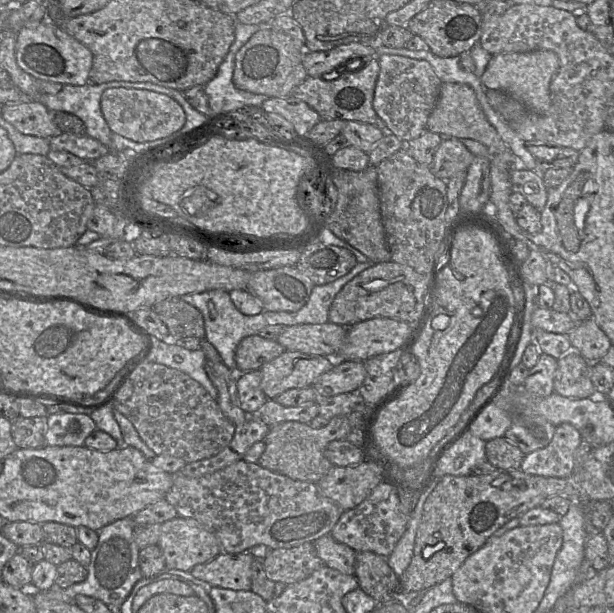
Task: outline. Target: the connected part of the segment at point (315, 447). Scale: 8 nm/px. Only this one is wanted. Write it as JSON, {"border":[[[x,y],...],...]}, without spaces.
{"border":[[[339,415],[330,419],[329,423],[321,428],[313,428],[309,423],[287,421],[270,427],[264,438],[265,450],[258,460],[263,468],[285,475],[295,480],[317,483],[333,467],[332,463],[325,457],[324,449],[333,440],[344,440],[351,431],[347,415]]]}

